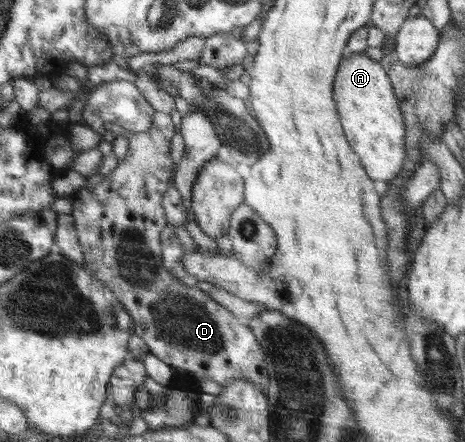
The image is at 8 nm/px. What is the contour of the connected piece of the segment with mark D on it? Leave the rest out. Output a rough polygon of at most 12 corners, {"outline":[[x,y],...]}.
{"outline":[[170,114],[74,195],[85,267],[184,378],[265,392],[251,328],[163,266]]}

